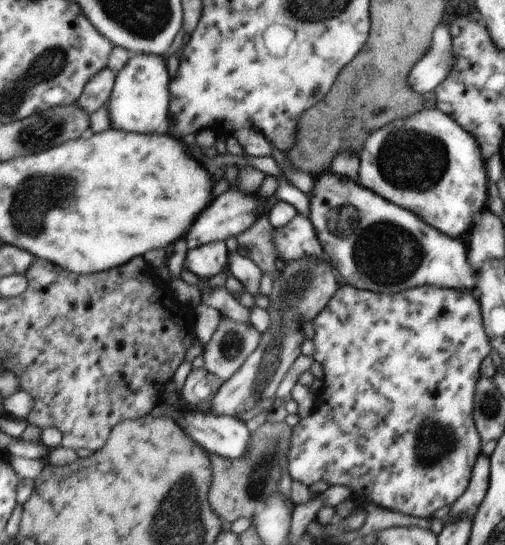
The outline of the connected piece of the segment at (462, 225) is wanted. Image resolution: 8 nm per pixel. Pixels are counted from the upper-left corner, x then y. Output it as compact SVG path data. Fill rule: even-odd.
M423 107L407 116L394 118L367 135L358 152L357 172L361 186L374 193L379 192L379 196L399 204L401 208L407 208L409 212L415 212L415 216L423 216L431 228L443 232L445 236L457 238L459 234L467 232L475 214L483 208L485 202L487 178L474 137L437 108Z

